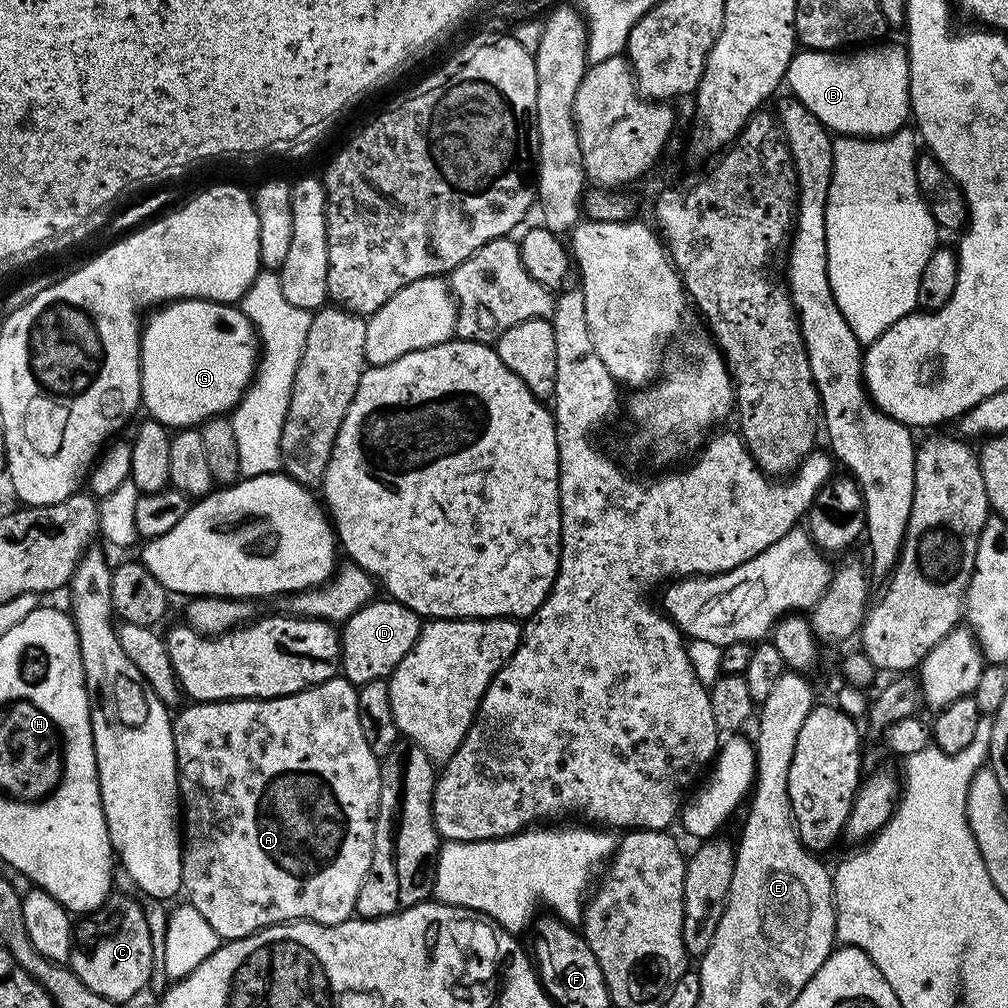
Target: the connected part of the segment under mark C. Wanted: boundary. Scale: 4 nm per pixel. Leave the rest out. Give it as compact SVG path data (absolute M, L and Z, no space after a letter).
M112 894L102 908L75 925L70 967L94 994L123 1002L132 1000L151 982L153 947L141 901L132 894Z

